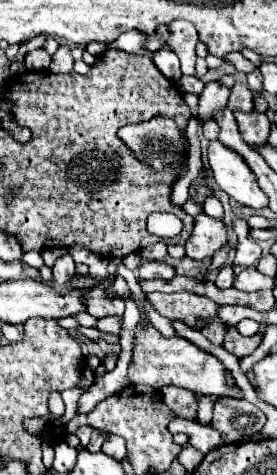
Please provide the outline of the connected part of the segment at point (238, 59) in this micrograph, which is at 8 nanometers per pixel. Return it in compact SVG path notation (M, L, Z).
M230 52L230 54L226 54L222 60L228 62L228 64L232 64L238 72L244 72L244 74L248 74L248 72L252 72L252 70L256 68L256 66L254 66L252 62L248 62L240 52Z

